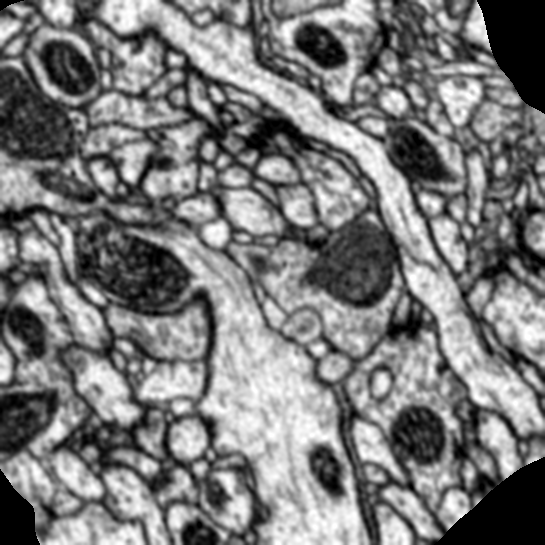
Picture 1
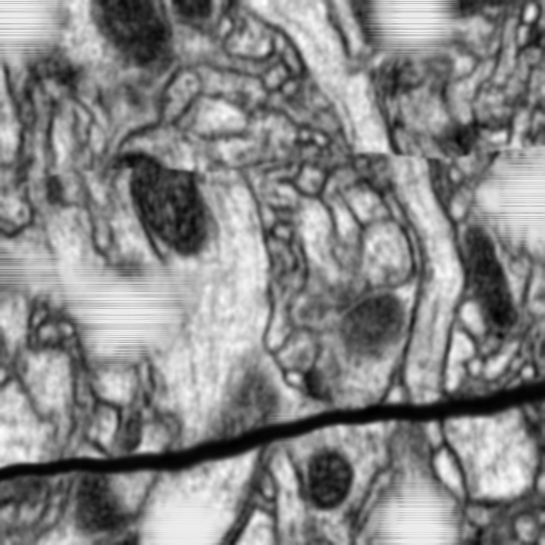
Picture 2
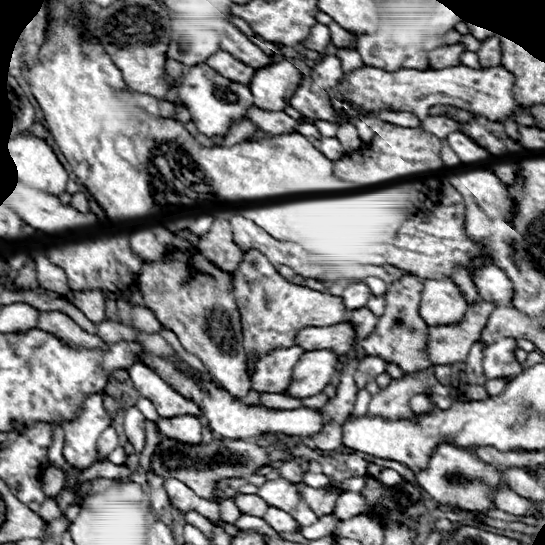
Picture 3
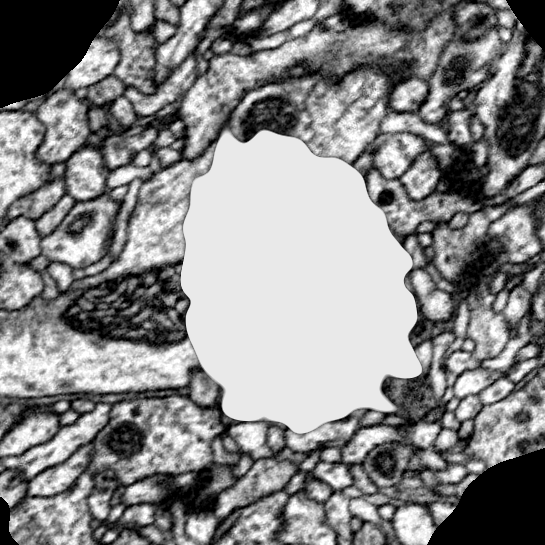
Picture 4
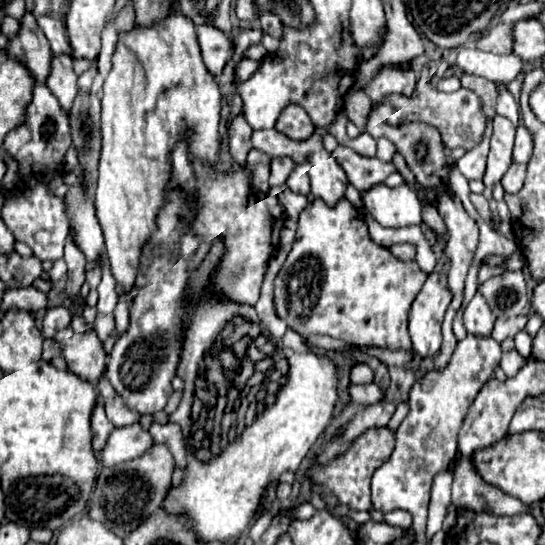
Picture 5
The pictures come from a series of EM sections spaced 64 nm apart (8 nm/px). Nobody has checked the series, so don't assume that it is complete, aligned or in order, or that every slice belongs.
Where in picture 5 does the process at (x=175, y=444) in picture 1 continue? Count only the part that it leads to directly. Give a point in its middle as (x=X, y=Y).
(x=86, y=356)

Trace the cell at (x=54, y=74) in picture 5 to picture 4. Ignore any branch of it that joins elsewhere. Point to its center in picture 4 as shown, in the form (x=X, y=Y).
(x=302, y=7)

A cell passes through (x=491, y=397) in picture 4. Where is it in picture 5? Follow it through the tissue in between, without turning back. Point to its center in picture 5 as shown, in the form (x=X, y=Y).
(x=524, y=145)

